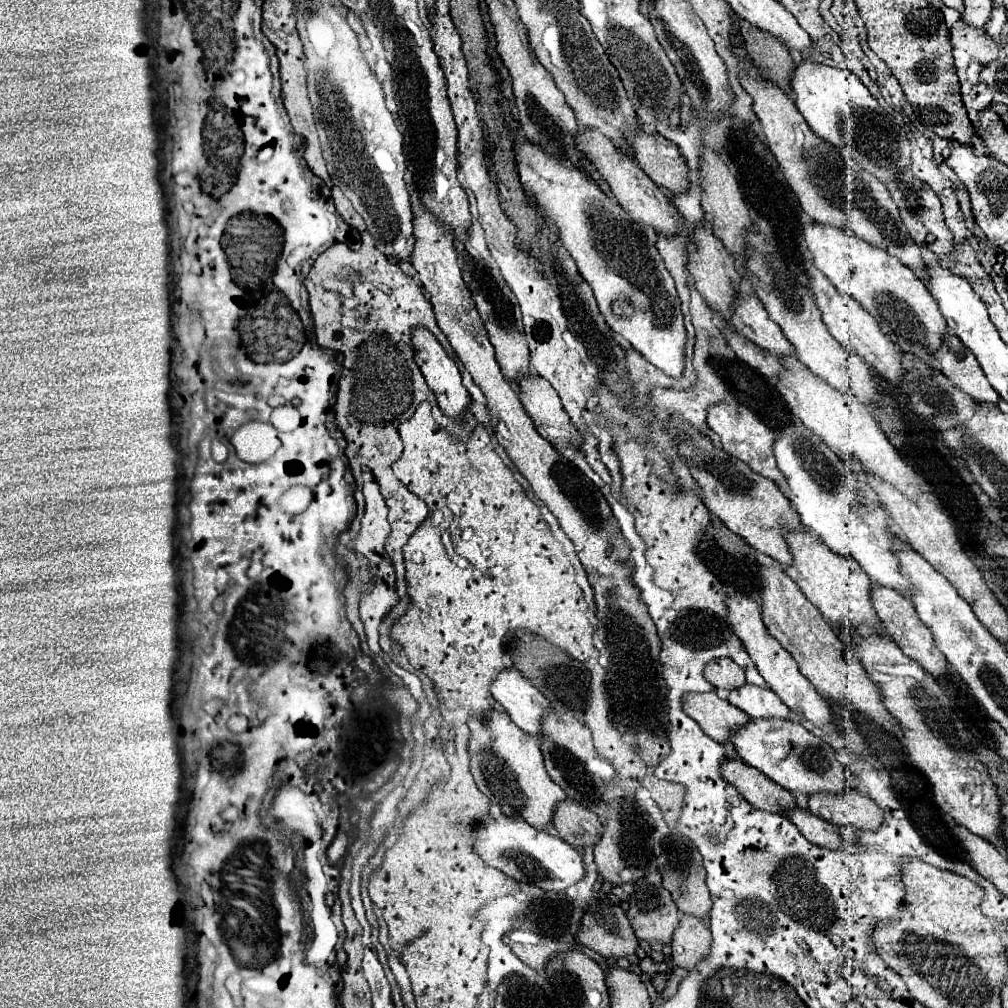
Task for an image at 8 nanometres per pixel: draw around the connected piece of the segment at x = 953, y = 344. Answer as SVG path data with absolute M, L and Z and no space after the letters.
M945 335L935 357L941 363L941 371L951 379L961 391L969 393L979 403L997 403L999 395L987 381L975 355L957 339L955 335Z

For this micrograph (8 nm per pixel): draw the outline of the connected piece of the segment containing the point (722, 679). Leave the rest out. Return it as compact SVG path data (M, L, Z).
M713 659L705 665L705 679L717 689L733 689L745 683L743 667L735 665L731 659Z

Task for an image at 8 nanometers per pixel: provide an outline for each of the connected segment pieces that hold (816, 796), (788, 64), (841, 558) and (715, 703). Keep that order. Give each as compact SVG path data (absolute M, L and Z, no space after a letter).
M847 789L837 795L813 793L809 795L809 811L835 825L857 829L877 829L881 825L881 809L857 789Z
M741 19L739 27L741 27L741 35L745 39L745 49L747 49L749 59L753 59L753 63L761 69L761 73L767 79L771 79L773 83L783 87L785 93L791 93L789 75L793 73L795 61L791 59L785 43L781 39L775 39L767 31L751 25L745 19Z
M785 531L785 539L789 545L789 553L793 557L791 565L785 567L785 573L797 581L803 595L823 613L823 617L833 625L849 625L857 627L857 623L865 623L873 627L877 633L883 633L877 623L877 615L873 611L869 599L869 577L861 571L859 563L849 555L839 555L831 551L815 533L811 531Z
M715 691L685 693L683 711L691 719L695 719L703 733L715 739L717 743L727 743L731 731L749 721L743 711L737 711L737 707L729 705Z

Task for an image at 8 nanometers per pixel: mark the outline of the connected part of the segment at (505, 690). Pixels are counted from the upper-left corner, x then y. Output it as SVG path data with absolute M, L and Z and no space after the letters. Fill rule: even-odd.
M503 669L497 673L497 677L491 683L491 695L497 703L503 705L503 709L509 713L511 721L521 727L523 731L527 731L529 735L541 739L541 717L545 717L549 713L549 701L545 699L545 695L533 687L517 669Z

